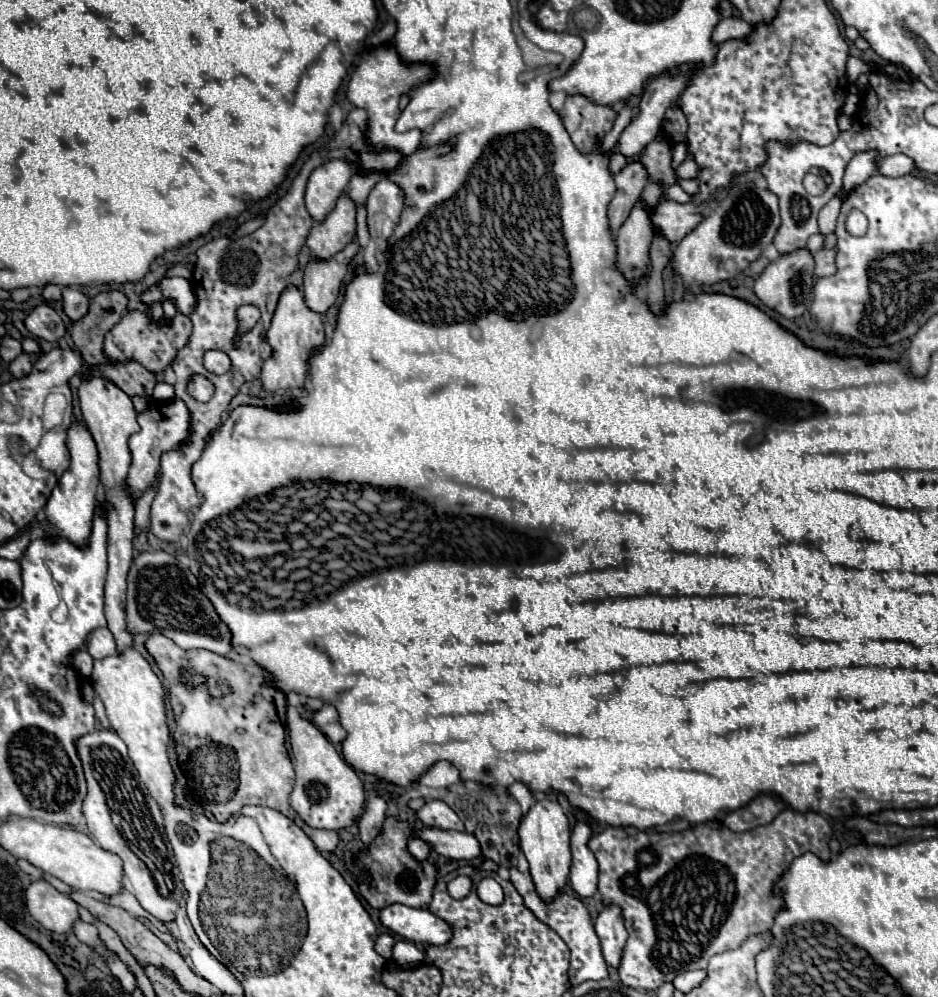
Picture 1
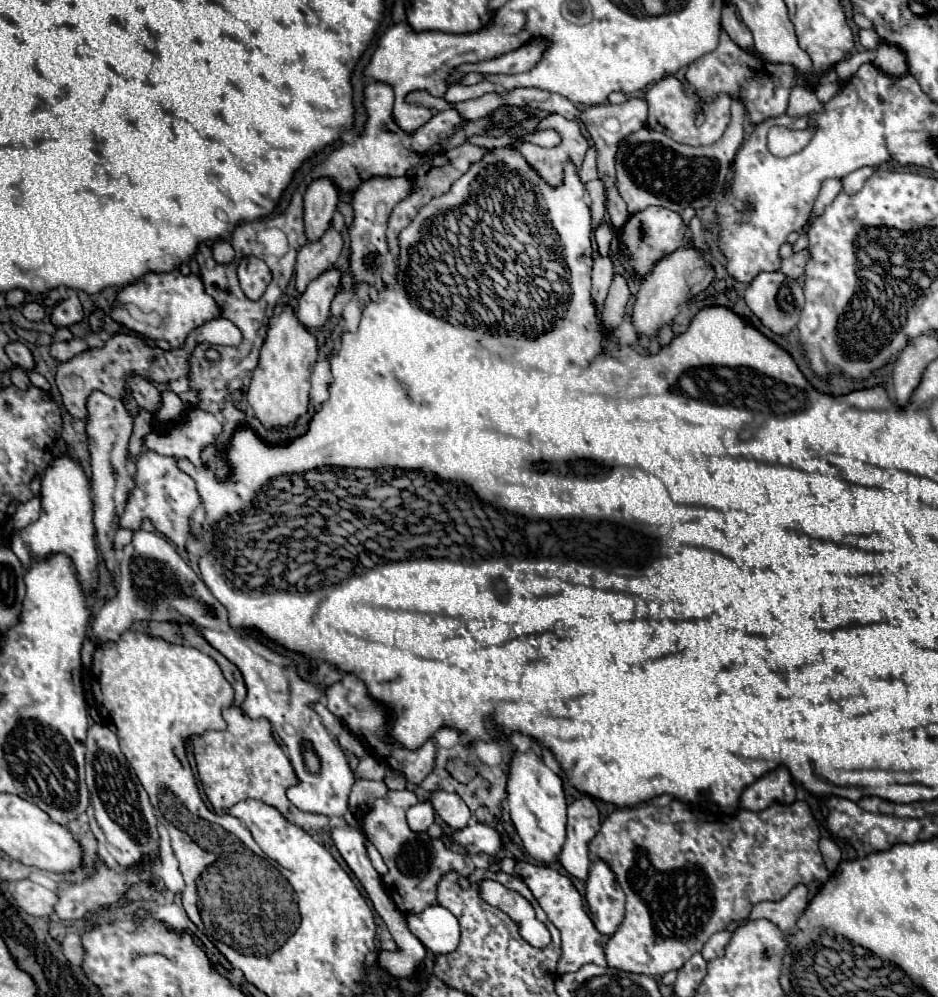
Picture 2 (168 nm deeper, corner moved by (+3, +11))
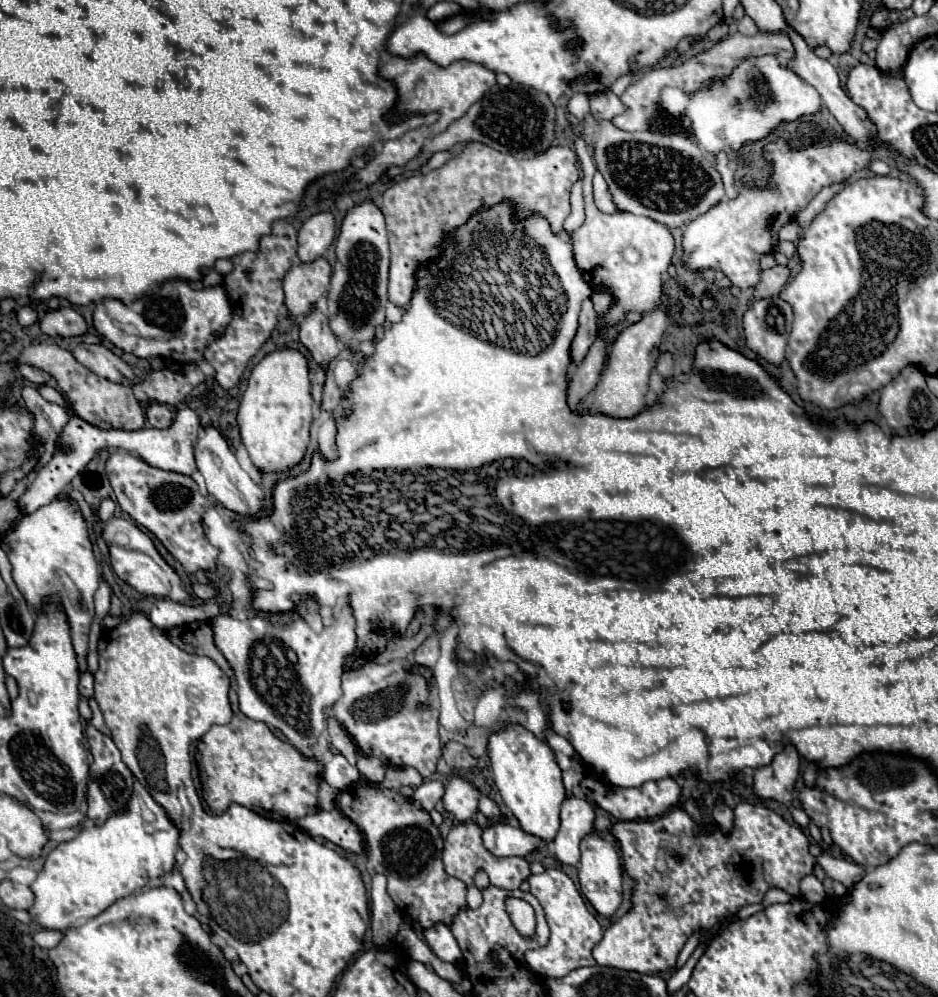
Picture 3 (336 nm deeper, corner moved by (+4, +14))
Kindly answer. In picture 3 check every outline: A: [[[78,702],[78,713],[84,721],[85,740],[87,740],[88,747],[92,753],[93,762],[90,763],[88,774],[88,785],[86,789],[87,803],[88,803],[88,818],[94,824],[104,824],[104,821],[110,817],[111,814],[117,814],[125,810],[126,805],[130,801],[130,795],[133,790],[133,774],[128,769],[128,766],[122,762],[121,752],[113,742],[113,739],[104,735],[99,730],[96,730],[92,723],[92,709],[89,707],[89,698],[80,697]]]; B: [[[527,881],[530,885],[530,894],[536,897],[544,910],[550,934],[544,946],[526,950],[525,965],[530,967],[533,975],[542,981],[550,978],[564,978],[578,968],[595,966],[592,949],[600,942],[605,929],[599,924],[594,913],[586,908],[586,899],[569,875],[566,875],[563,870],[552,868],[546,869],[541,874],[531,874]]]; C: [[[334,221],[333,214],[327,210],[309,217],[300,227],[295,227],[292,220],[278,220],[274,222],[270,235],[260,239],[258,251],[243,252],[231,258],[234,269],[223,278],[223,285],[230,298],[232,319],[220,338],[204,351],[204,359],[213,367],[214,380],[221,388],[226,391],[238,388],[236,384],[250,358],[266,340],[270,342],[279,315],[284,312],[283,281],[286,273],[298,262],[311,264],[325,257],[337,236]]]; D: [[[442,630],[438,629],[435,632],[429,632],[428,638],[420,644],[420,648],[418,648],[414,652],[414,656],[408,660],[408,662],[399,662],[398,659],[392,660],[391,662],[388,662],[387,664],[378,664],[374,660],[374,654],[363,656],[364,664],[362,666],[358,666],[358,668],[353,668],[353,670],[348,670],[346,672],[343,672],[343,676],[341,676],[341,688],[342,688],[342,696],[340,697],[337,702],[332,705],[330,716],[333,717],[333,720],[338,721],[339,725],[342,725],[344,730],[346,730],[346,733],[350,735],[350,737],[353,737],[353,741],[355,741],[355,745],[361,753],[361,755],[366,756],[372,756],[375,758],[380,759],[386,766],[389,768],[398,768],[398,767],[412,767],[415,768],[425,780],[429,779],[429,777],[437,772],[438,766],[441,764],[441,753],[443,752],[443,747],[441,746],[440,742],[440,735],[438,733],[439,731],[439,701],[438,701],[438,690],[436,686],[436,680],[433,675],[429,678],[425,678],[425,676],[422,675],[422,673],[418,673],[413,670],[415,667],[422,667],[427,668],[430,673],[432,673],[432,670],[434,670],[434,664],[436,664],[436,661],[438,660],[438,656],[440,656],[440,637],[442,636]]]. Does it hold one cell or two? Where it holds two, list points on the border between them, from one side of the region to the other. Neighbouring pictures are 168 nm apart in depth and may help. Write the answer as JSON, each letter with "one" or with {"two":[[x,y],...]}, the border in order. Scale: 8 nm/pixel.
{"A":"one","B":"one","C":{"two":[[298,227],[296,231],[296,259],[298,261]]},"D":"one"}

